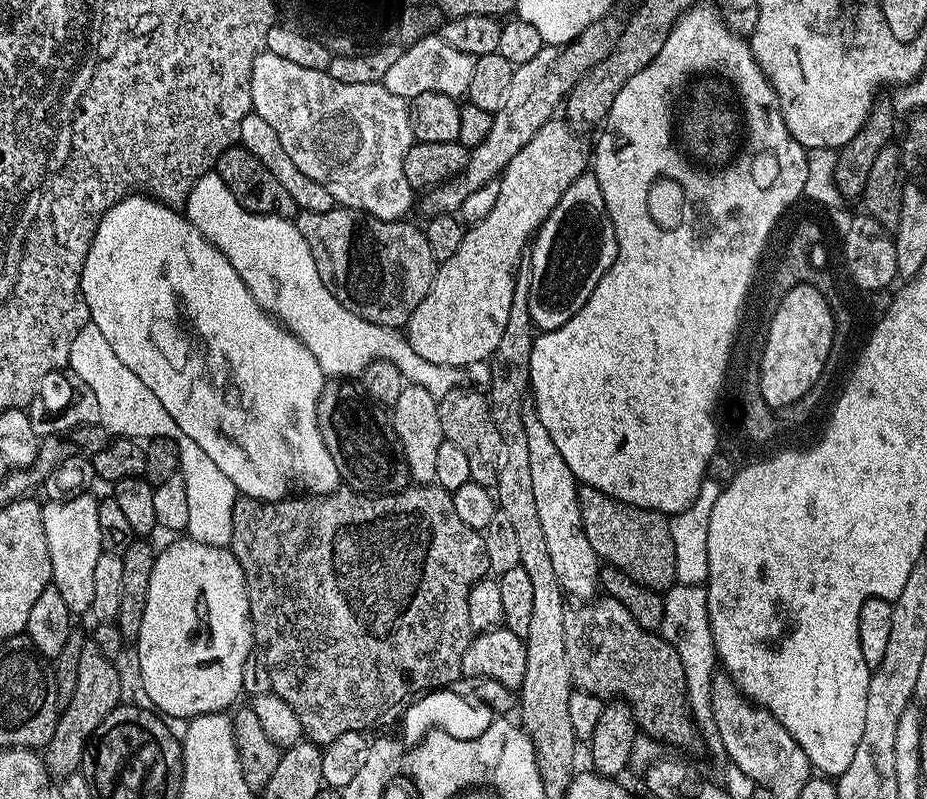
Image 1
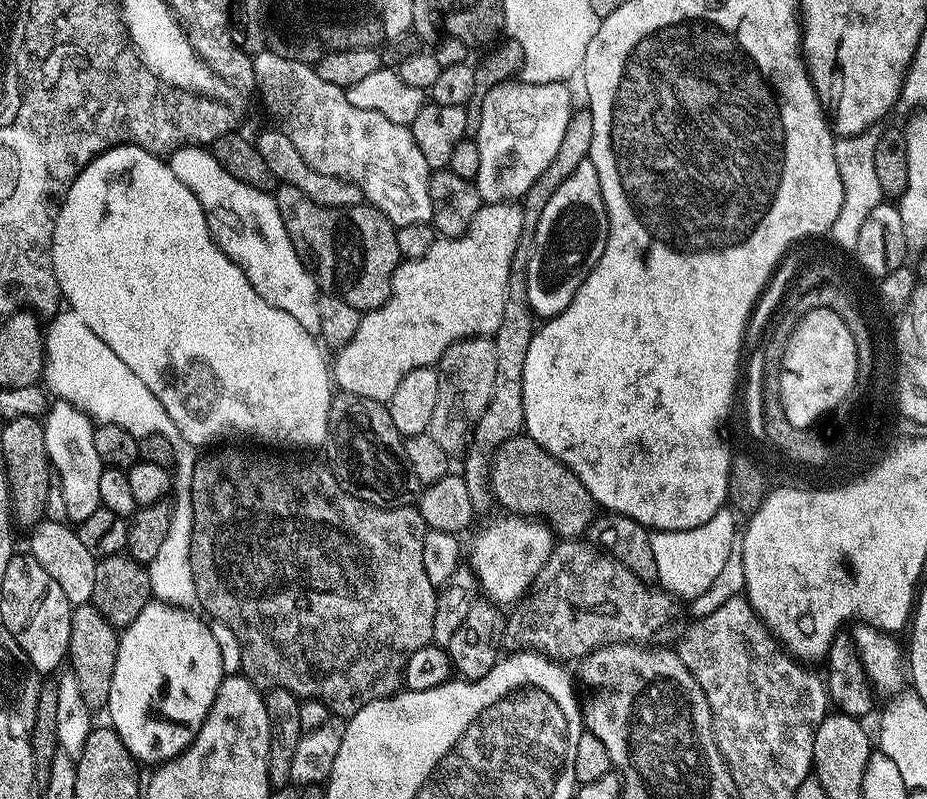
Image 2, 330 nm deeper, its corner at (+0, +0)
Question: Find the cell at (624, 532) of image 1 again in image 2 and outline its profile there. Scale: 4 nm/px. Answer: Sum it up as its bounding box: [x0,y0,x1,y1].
[490,434,598,538]

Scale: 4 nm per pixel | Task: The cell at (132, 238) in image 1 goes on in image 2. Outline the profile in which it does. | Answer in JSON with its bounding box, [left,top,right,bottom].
[52,144,334,448]

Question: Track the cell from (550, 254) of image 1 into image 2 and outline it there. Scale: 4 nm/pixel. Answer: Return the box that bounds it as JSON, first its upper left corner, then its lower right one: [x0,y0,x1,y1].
[528,160,608,318]

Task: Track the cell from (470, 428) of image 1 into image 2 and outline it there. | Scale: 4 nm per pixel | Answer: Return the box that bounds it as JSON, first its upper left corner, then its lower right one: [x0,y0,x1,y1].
[427,336,498,454]

